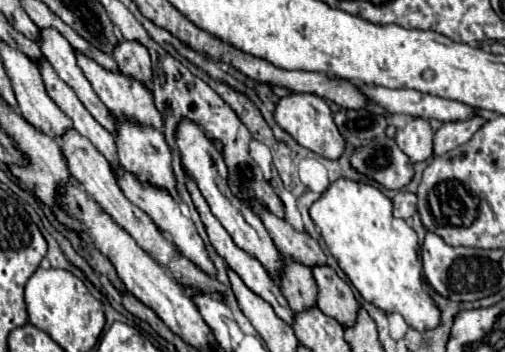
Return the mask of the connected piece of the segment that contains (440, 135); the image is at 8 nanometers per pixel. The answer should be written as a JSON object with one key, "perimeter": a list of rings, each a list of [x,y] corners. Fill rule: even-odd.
{"perimeter":[[[474,117],[470,121],[444,123],[434,133],[434,155],[444,155],[446,151],[452,151],[458,145],[464,145],[478,131],[478,127],[484,123],[486,123],[484,117]]]}

